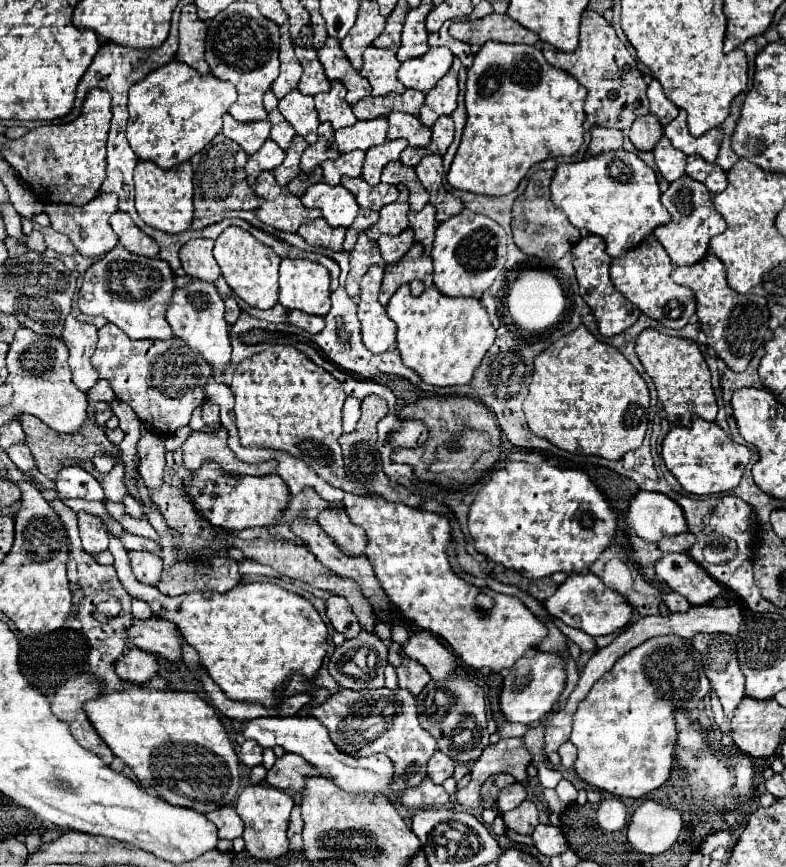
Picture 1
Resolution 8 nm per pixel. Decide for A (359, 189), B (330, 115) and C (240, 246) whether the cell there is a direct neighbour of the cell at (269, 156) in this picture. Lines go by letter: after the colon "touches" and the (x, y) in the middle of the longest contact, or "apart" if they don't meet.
A: apart
B: apart
C: apart

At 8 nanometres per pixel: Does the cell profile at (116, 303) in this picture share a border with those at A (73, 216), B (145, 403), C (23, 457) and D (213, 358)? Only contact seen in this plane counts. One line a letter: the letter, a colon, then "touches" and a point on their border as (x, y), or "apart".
A: touches (106, 253)
B: touches (137, 339)
C: apart
D: touches (165, 313)

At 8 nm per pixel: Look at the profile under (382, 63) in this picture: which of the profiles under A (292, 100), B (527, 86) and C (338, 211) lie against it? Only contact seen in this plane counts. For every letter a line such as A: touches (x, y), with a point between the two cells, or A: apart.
A: apart
B: apart
C: apart

